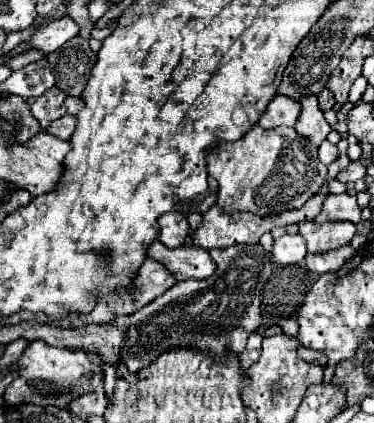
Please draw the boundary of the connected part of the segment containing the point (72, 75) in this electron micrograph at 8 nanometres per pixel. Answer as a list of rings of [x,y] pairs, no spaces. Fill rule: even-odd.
[[[76,36],[54,50],[54,54],[48,56],[48,62],[56,78],[56,88],[66,92],[66,96],[82,96],[96,64],[96,54],[90,50],[86,38]]]

